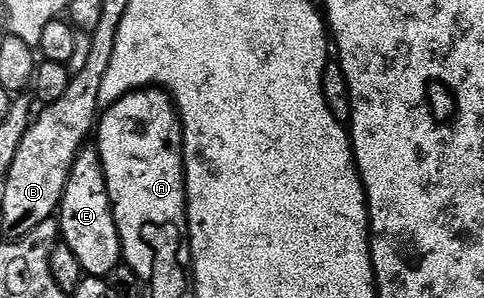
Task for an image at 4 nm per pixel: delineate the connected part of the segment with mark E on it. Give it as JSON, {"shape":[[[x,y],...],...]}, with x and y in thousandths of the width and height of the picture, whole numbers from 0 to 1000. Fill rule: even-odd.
{"shape":[[[200,493],[167,500],[149,557],[128,678],[116,715],[126,802],[165,866],[165,893],[178,926],[225,930],[227,909],[254,883],[252,815],[236,742],[236,695],[223,651],[211,547]]]}

